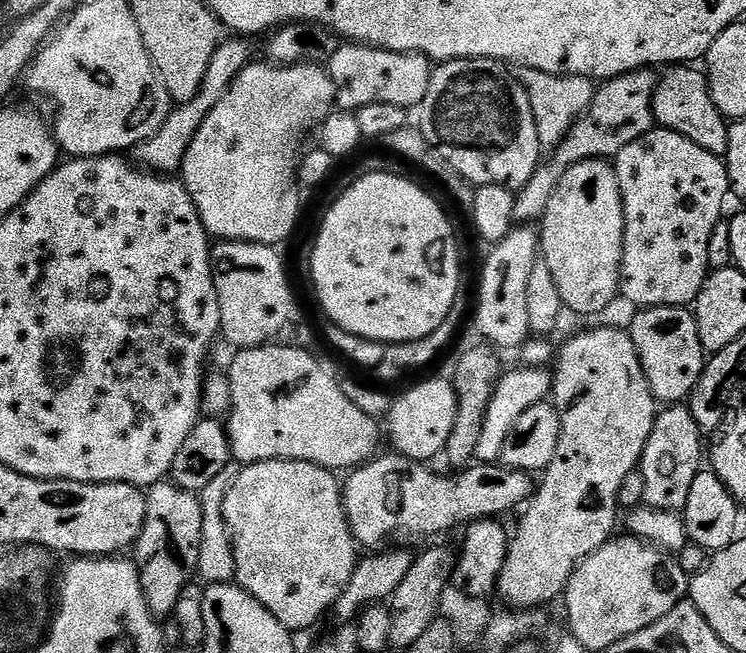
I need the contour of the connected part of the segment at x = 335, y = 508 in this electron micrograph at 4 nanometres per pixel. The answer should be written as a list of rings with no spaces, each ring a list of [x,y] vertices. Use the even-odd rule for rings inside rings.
[[[267,460],[243,465],[226,494],[224,517],[234,550],[235,583],[262,602],[293,634],[314,627],[335,609],[358,563],[358,545],[348,525],[342,484],[336,476],[333,469],[310,462]]]

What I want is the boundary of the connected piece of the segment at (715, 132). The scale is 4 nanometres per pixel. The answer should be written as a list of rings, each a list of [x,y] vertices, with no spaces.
[[[672,66],[665,76],[659,77],[654,94],[654,118],[662,128],[690,138],[690,142],[698,142],[702,150],[710,150],[710,154],[724,158],[728,154],[728,125],[724,115],[714,106],[714,98],[710,94],[707,75],[696,66]]]

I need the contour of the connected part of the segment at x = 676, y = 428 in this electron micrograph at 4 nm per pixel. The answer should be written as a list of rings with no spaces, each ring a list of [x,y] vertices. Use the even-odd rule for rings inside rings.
[[[674,404],[657,415],[638,469],[644,479],[644,504],[647,507],[679,513],[686,506],[690,486],[694,486],[694,478],[702,470],[700,439],[702,433],[691,407]]]

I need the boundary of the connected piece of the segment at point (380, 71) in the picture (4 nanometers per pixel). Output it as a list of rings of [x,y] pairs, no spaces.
[[[341,43],[340,48],[328,61],[326,71],[336,87],[336,102],[341,109],[359,110],[374,102],[391,102],[409,110],[419,109],[422,98],[430,86],[434,64],[420,52],[391,52],[385,48],[370,48],[366,44]]]

